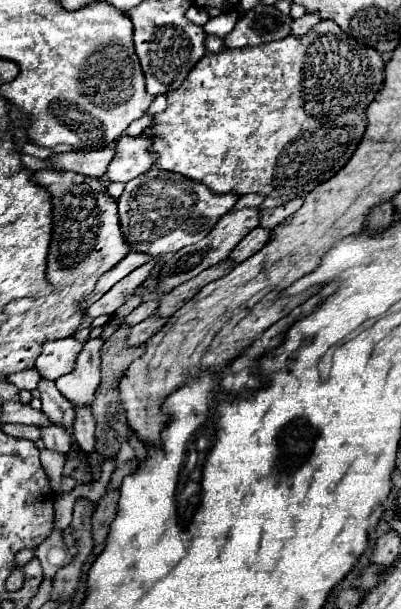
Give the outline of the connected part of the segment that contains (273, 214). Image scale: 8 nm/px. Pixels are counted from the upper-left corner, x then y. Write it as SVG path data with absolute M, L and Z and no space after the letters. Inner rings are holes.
M292 199L286 205L280 205L280 207L274 207L274 209L262 209L260 211L260 227L264 227L264 229L276 227L280 221L284 221L296 209L300 209L300 205L302 205L302 199Z

